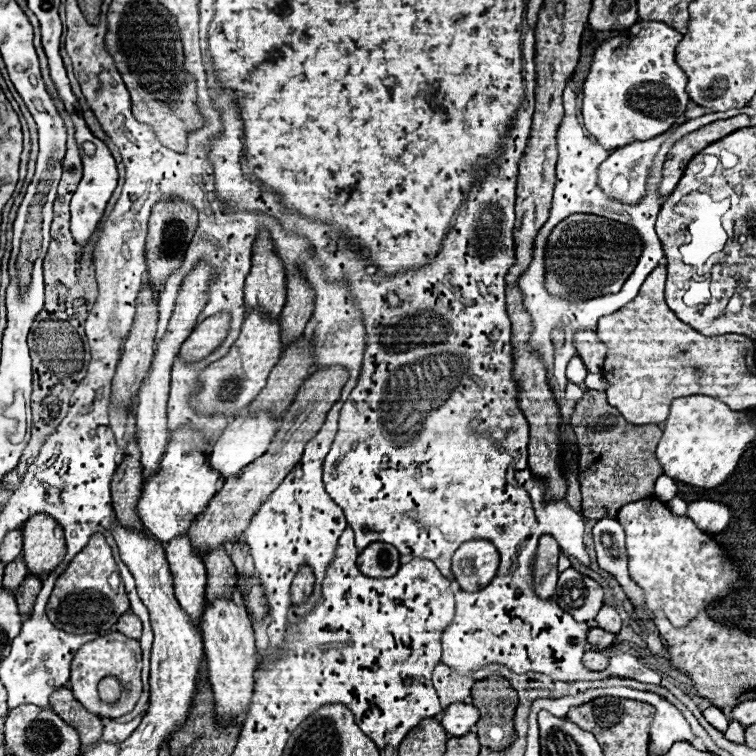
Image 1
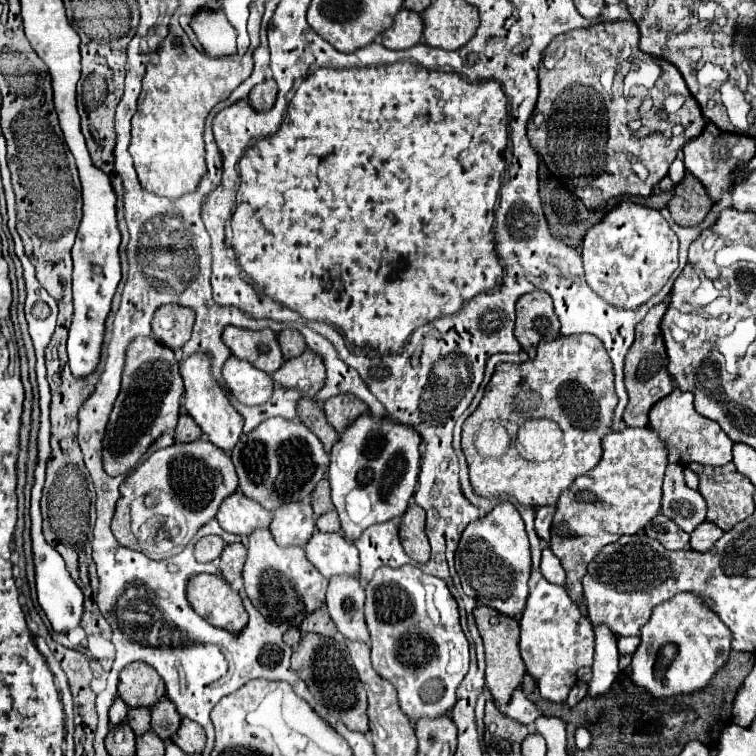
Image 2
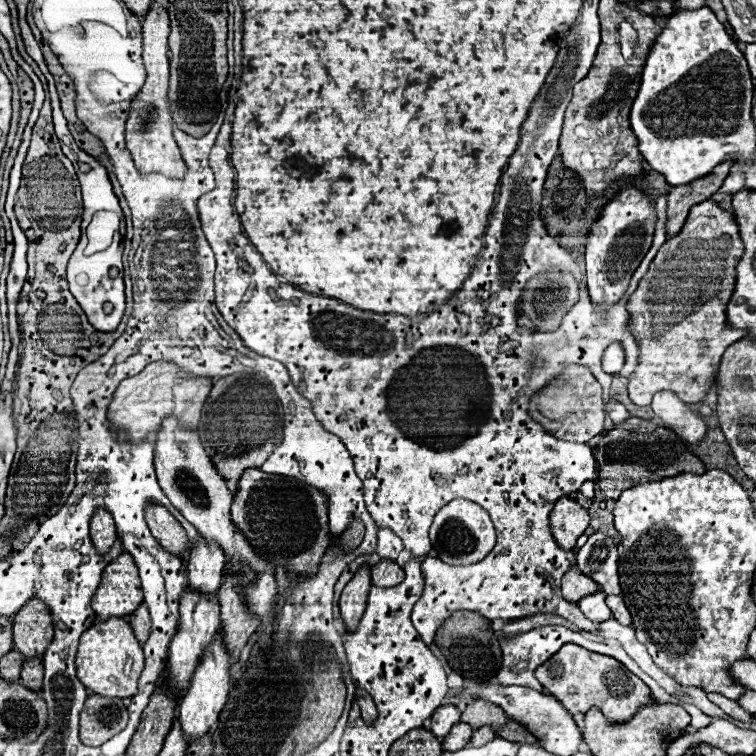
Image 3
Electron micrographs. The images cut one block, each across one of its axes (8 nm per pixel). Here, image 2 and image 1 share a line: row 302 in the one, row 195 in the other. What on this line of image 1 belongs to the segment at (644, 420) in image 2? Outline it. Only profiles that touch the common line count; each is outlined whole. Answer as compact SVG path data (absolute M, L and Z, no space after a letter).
M740 114L736 118L728 118L728 120L718 120L718 122L712 122L708 126L702 126L700 130L692 132L692 134L686 134L682 136L672 148L670 148L670 154L666 156L666 162L664 162L664 168L662 168L662 180L658 184L658 194L660 196L668 196L678 180L682 178L688 162L700 152L704 150L704 146L716 142L718 138L724 138L740 128L748 128L750 126L750 118Z

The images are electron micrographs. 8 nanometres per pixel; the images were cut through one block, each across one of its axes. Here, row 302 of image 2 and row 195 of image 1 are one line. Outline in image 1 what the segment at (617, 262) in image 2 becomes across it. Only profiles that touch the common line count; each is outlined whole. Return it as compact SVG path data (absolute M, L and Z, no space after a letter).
M672 130L664 132L662 136L656 136L652 140L644 140L644 142L632 142L624 148L614 150L606 162L598 168L598 186L610 196L616 198L620 202L638 202L640 198L644 198L646 192L646 178L652 166L652 158L658 152L660 144L664 142L664 138L668 138L668 134L672 134Z

